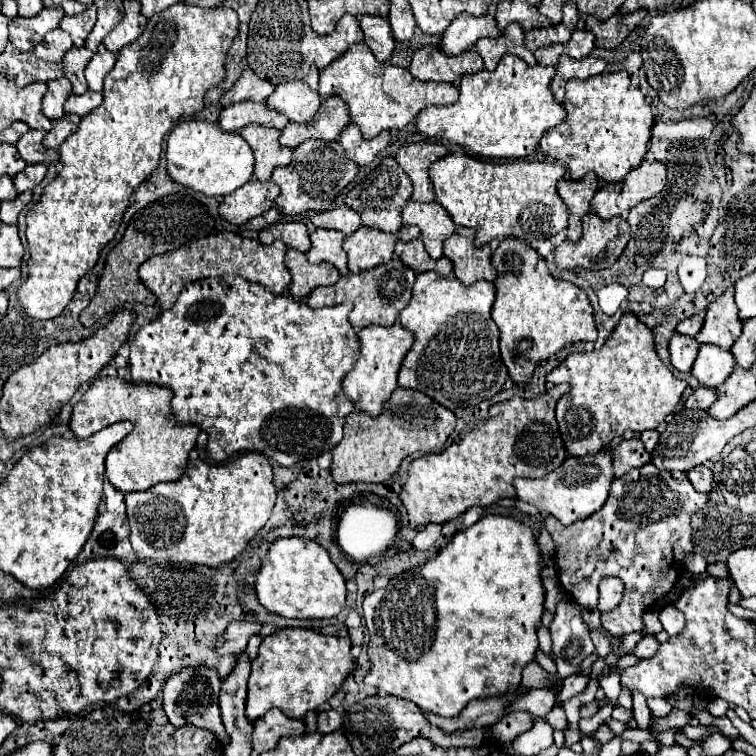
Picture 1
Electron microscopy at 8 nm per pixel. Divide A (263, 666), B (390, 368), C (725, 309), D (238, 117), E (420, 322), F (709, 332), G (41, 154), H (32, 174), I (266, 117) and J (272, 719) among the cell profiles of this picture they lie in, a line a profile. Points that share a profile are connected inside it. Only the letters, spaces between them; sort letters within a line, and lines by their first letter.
A
B
C F
D I
E
G
H
J

